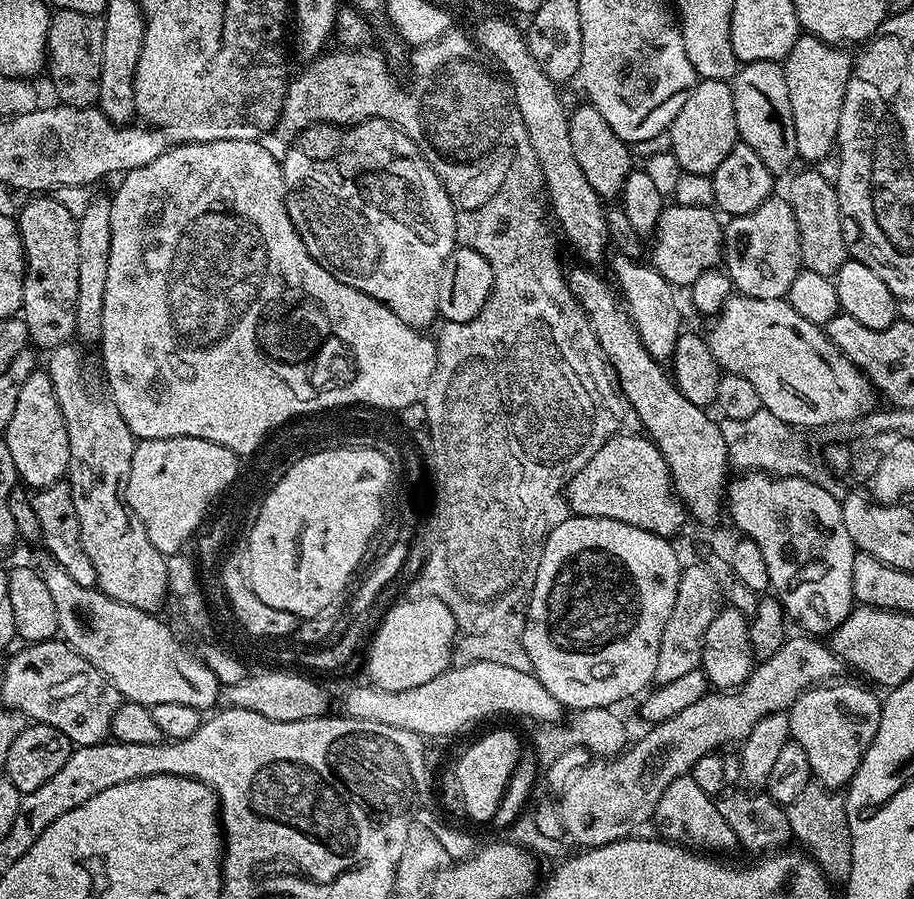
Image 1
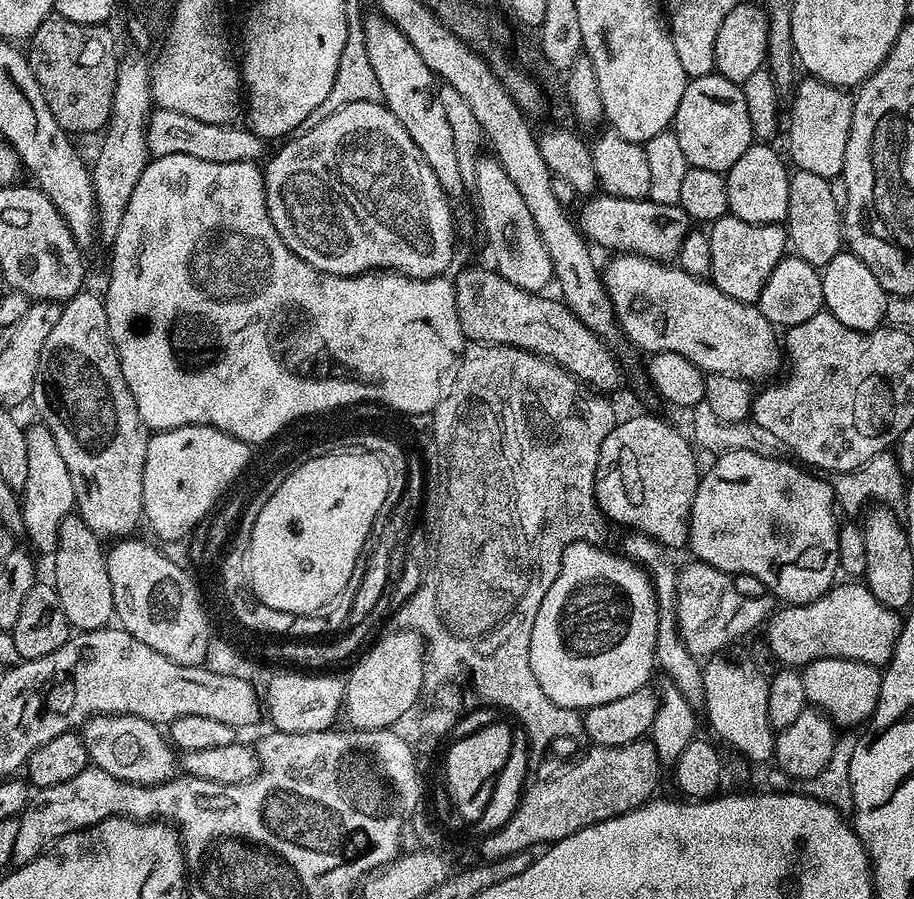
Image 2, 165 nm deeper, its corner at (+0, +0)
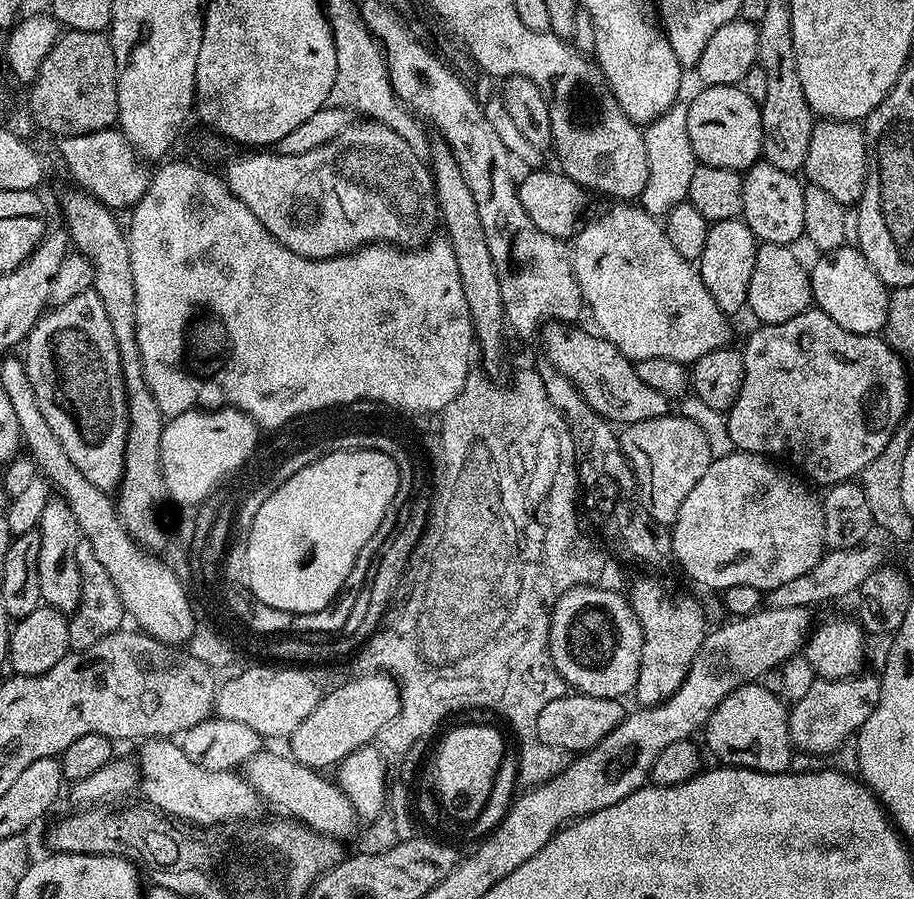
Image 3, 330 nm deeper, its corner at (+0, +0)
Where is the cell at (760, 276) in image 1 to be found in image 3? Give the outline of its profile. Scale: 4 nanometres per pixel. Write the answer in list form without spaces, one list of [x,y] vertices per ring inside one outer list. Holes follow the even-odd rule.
[[[743,219],[717,220],[709,227],[706,234],[706,250],[702,250],[698,261],[700,277],[706,282],[706,290],[710,290],[710,298],[718,302],[718,306],[725,314],[733,314],[739,308],[743,309],[748,302],[748,287],[750,286],[750,274],[754,274],[754,258],[758,241],[756,235],[750,230],[750,226],[744,224]]]

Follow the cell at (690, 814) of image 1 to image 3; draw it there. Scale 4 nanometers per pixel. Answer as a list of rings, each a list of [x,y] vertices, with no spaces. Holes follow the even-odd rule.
[[[636,580],[626,592],[628,605],[642,626],[642,658],[634,697],[642,708],[664,704],[686,678],[706,635],[704,608],[692,596],[671,596],[656,580]]]

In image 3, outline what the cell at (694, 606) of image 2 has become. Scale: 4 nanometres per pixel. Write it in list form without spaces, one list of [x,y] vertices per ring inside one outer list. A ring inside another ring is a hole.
[[[861,546],[859,548],[834,548],[825,551],[824,557],[819,560],[806,574],[794,578],[794,582],[782,582],[782,586],[771,589],[766,596],[769,608],[785,608],[798,606],[799,608],[815,609],[815,604],[824,604],[827,600],[840,600],[843,596],[859,593],[862,582],[870,578],[879,568],[885,567],[886,560],[876,548]]]

